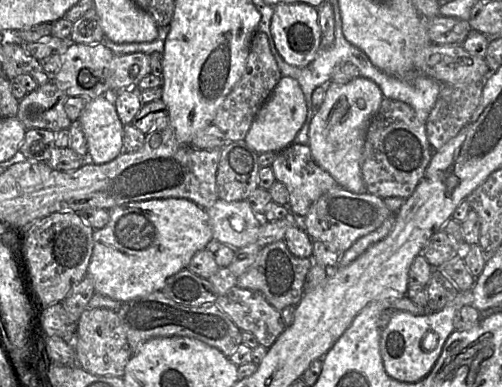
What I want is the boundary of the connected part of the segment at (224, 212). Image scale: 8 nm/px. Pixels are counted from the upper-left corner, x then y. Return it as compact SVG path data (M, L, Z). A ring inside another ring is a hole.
M217 199L205 210L214 240L234 249L257 242L263 220L254 213L246 200L227 202Z

